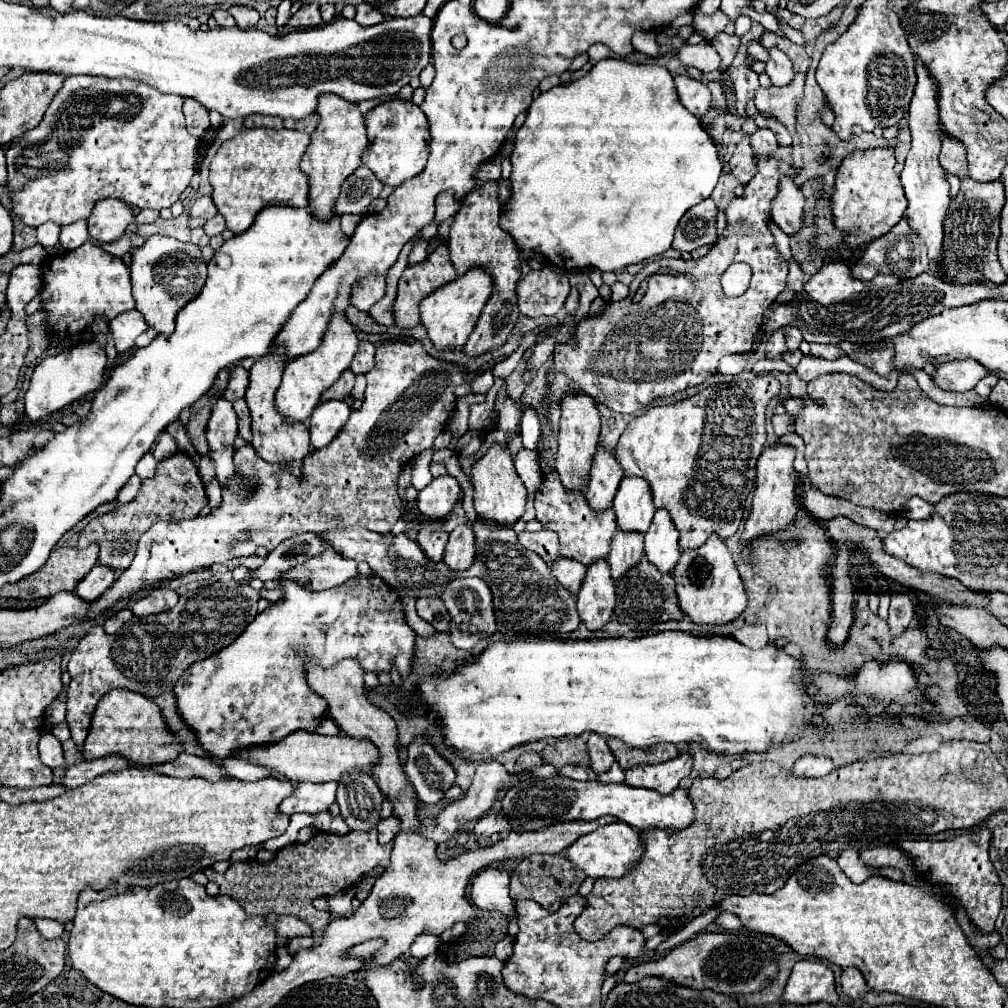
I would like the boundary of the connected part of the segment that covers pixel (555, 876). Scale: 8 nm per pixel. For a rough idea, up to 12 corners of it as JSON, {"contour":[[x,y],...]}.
{"contour":[[563,854],[527,856],[511,872],[511,898],[555,912],[585,874]]}

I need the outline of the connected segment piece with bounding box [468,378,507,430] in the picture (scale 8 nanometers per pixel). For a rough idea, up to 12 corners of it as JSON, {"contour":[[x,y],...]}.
{"contour":[[495,378],[486,400],[470,407],[469,430],[482,430],[506,381]]}

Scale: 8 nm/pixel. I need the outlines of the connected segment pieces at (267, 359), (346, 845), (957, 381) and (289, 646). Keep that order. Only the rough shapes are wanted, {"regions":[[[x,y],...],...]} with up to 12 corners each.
{"regions":[[[271,348],[249,370],[253,448],[299,474],[311,452],[303,422],[275,406],[287,356]],[[375,828],[317,832],[271,862],[207,868],[247,914],[291,914],[317,934],[311,902],[387,868]],[[975,360],[941,364],[931,378],[941,390],[967,392],[989,370]],[[379,576],[283,598],[175,686],[211,756],[313,730],[309,664],[401,678],[417,634]]]}

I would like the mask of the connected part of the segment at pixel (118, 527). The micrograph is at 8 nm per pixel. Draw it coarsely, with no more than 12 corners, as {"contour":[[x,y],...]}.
{"contour":[[175,452],[133,502],[93,518],[77,546],[127,568],[159,520],[207,506],[195,460]]}

